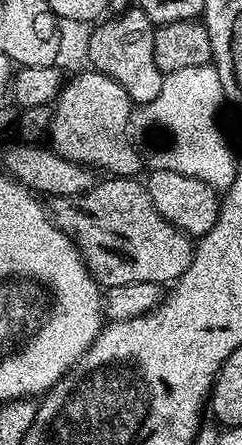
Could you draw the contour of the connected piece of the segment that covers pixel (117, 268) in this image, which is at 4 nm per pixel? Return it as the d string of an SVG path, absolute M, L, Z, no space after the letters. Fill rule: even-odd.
M108 176L103 180L87 193L50 202L49 212L57 228L78 247L100 286L173 283L191 265L192 238L155 210L146 184L133 177Z

